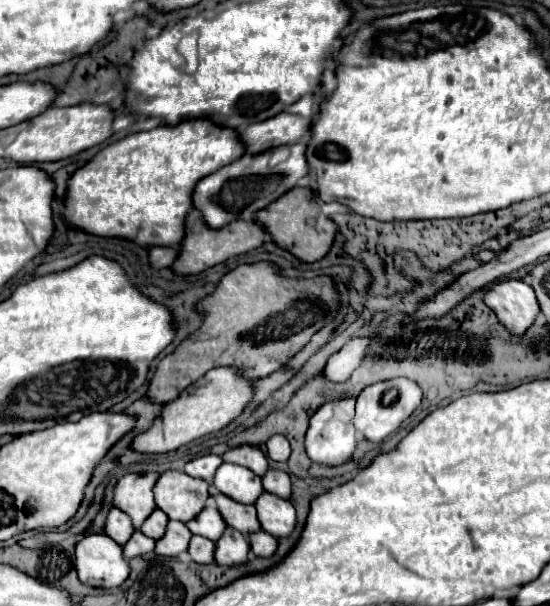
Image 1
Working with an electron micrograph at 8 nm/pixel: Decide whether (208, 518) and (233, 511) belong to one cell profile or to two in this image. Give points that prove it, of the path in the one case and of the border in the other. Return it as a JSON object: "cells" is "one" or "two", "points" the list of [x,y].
{"cells":"two","points":[[212,498],[217,506],[217,511],[220,512],[220,516],[224,519],[227,527]]}

